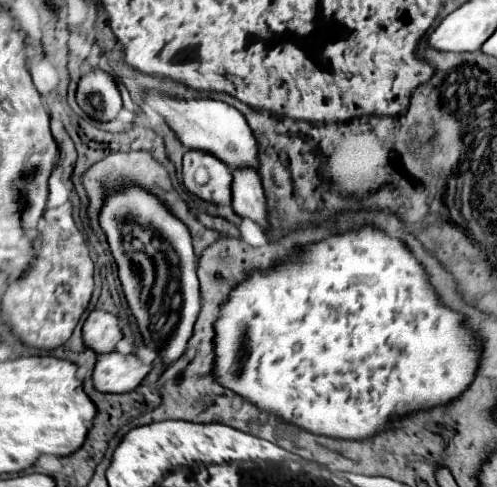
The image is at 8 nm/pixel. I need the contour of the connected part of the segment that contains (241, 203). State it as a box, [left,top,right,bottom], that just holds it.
[233,169,269,231]

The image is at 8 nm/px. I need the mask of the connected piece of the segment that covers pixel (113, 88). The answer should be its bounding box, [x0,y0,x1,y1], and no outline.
[77,69,123,121]

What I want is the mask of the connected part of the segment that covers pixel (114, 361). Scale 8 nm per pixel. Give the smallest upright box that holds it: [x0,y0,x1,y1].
[93,355,153,393]

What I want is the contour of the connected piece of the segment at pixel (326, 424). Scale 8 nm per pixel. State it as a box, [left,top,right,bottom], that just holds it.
[215,227,481,439]

